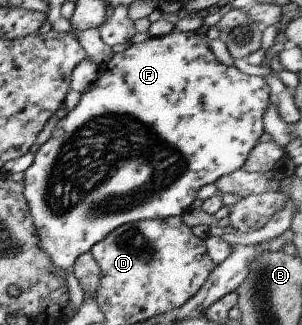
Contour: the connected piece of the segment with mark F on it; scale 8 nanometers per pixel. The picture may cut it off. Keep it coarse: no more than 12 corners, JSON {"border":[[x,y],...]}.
{"border":[[129,43],[21,186],[55,272],[243,166],[264,78]]}

